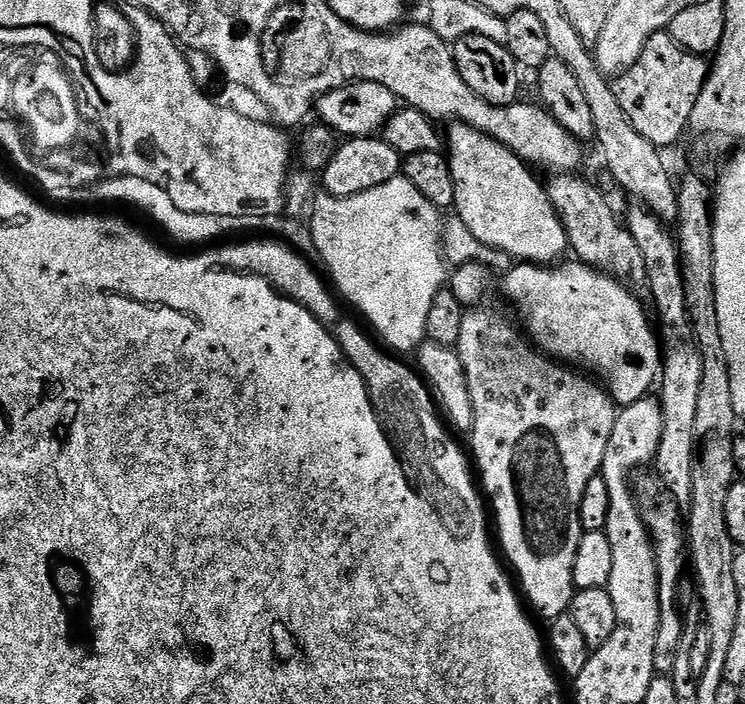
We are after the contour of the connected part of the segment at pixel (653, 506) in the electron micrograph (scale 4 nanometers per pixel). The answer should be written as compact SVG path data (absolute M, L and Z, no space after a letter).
M644 470L635 477L634 495L642 522L648 527L648 533L652 536L652 545L656 548L656 565L660 583L660 617L658 635L654 641L654 666L657 673L671 674L674 670L674 661L678 659L678 646L682 642L684 633L682 604L680 608L680 583L684 580L684 568L686 572L686 524L682 514L680 518L682 506L655 471Z

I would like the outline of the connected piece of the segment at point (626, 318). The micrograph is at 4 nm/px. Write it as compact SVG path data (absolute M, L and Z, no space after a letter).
M520 262L512 266L516 268L509 270L508 277L504 280L504 292L520 315L519 323L523 331L530 337L531 343L549 357L581 369L589 368L584 370L598 378L617 405L638 402L653 391L662 372L662 344L657 329L654 324L652 329L652 324L636 297L639 295L631 287L625 286L613 276L604 275L597 268L591 268L589 264L564 263L541 266Z

